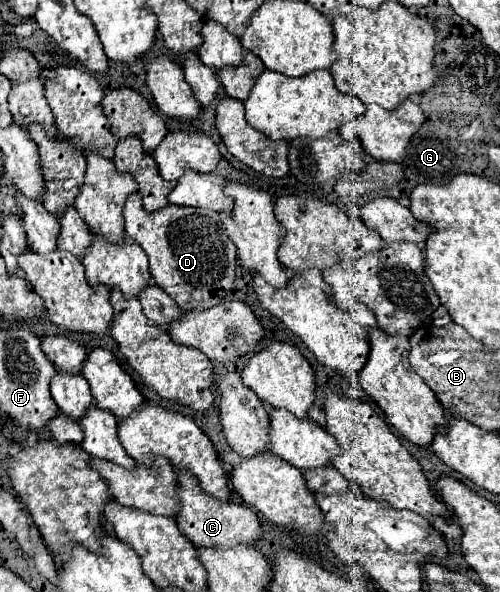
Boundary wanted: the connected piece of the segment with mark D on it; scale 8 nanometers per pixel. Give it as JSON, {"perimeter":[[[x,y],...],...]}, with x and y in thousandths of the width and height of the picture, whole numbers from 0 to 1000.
{"perimeter":[[[276,328],[256,331],[248,348],[252,399],[276,412],[296,439],[300,463],[364,524],[424,520],[452,503],[472,466],[472,416],[444,385],[428,355],[368,351],[340,345],[320,358],[292,358]]]}

